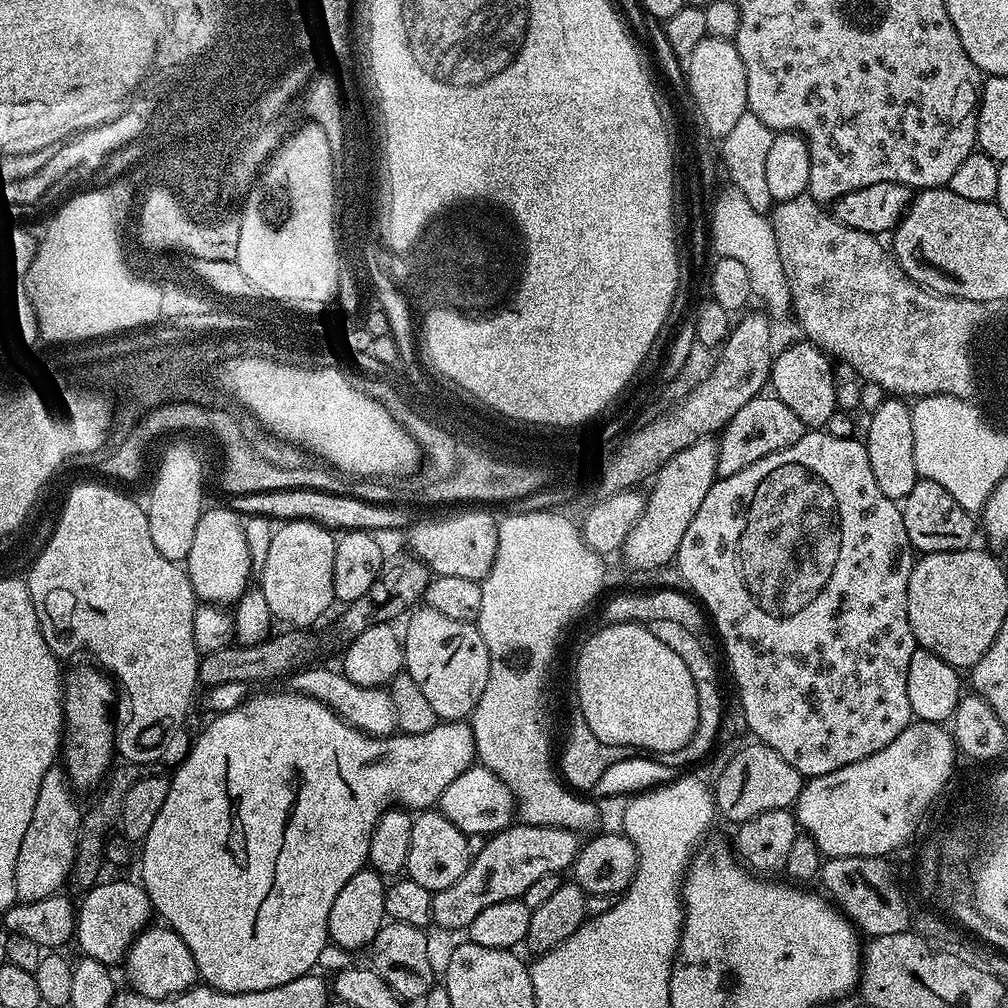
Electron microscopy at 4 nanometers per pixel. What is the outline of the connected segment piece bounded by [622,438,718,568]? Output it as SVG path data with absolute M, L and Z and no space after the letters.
M712 438L694 442L694 446L678 450L678 454L674 454L666 466L656 471L650 484L652 489L646 492L644 513L624 540L622 557L630 567L660 568L663 564L671 565L675 561L682 534L686 534L686 526L690 526L690 518L698 514L698 506L702 506L706 494L710 494L710 486L718 478L716 446L717 441Z

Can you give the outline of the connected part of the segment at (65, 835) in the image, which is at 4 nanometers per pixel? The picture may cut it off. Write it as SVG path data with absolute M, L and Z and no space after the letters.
M53 766L46 770L42 778L42 786L38 786L38 802L34 802L34 814L30 818L30 827L22 837L22 847L18 849L18 858L14 862L14 886L16 899L20 902L34 902L42 898L50 898L61 891L65 883L69 883L72 867L75 862L76 848L79 846L81 805L76 805L74 789L63 767Z

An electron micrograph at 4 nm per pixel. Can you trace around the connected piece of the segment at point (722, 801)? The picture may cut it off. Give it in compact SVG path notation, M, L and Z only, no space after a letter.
M751 743L733 751L726 770L722 770L720 777L714 781L716 811L721 817L725 816L732 826L745 824L758 814L766 814L766 810L791 809L806 783L805 777L794 770L794 766L790 766L782 754L762 743Z

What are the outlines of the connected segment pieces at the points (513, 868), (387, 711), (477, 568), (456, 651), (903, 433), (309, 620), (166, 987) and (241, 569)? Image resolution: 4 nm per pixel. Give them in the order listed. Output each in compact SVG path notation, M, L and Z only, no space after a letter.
M523 822L513 823L511 826L503 828L500 832L493 832L483 841L480 853L473 855L468 861L466 874L454 882L454 886L446 886L446 890L438 890L431 893L432 911L430 920L433 925L437 924L440 928L467 928L486 910L486 906L498 906L498 902L507 900L519 900L530 890L538 878L549 874L560 874L571 869L572 863L575 862L577 854L580 853L582 840L577 833L568 828L551 828L550 826L534 826Z
M312 667L299 669L289 675L287 679L289 691L302 693L304 696L322 701L343 717L348 724L354 725L361 732L370 736L390 736L397 731L397 715L394 714L394 704L389 691L381 687L360 687L354 682L350 682L338 670L332 672L326 668Z
M460 512L445 520L424 520L407 529L407 551L415 556L437 576L470 578L483 581L484 575L496 557L497 517L488 512Z
M427 606L417 607L408 618L408 625L402 628L408 676L418 682L418 690L441 721L467 721L482 698L482 690L486 690L486 678L490 678L490 654L479 627L467 620L446 618Z
M886 398L878 407L871 409L869 416L872 417L868 420L868 436L863 437L863 442L870 458L870 470L874 470L874 479L882 489L882 494L886 494L886 498L891 500L902 502L908 497L910 490L914 490L918 479L914 462L914 422L911 407L903 399Z
M290 520L275 529L265 570L258 579L271 615L284 626L308 630L334 604L334 550L337 537L314 521Z
M149 926L137 936L126 957L128 984L131 991L151 1000L176 996L197 983L196 963L182 938L167 926Z
M228 506L205 507L204 513L198 518L198 530L194 530L194 542L190 542L186 571L192 588L201 601L232 606L250 585L253 577L244 523L241 514Z

